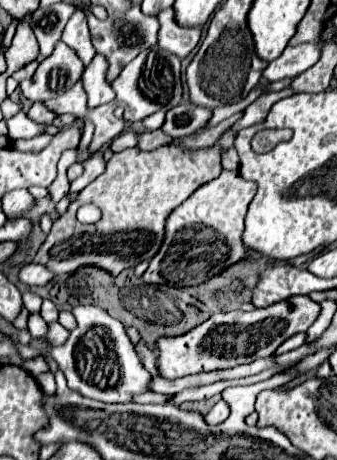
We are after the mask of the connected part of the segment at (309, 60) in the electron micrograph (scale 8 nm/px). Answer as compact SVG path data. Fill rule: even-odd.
M304 43L298 47L286 47L278 59L274 59L266 69L264 69L264 79L266 81L282 81L282 79L292 79L300 73L304 73L308 67L312 67L320 57L320 45L314 43Z

